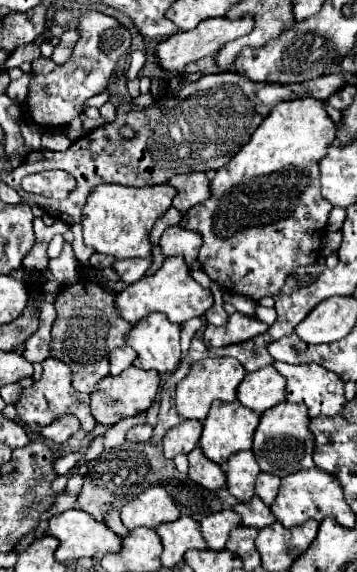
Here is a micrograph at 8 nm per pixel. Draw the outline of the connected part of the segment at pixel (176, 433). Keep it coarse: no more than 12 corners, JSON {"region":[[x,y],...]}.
{"region":[[185,420],[163,438],[165,456],[189,454],[201,438],[203,424]]}

